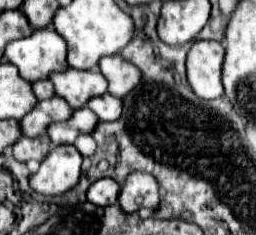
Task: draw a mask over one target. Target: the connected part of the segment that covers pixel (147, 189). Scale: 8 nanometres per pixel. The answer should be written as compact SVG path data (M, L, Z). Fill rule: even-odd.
M136 171L128 175L128 181L122 185L118 203L126 213L134 213L142 207L156 209L160 203L160 185L150 173Z

